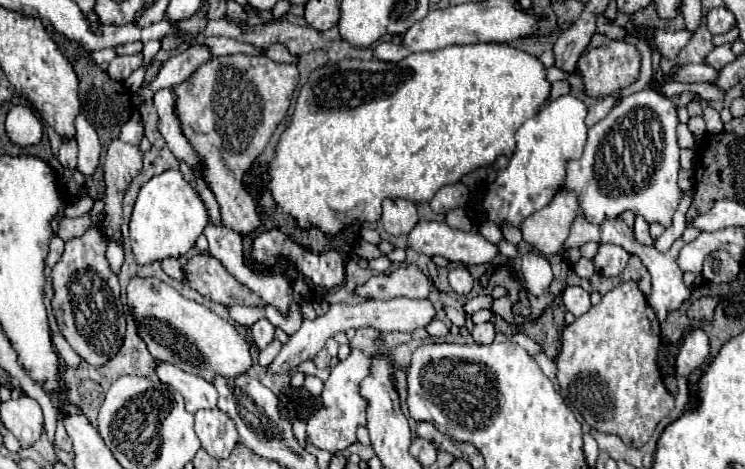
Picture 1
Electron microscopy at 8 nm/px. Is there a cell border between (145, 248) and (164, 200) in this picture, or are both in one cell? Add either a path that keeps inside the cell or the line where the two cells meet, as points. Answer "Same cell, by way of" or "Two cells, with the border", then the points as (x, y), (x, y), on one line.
Same cell, by way of (149, 238)

